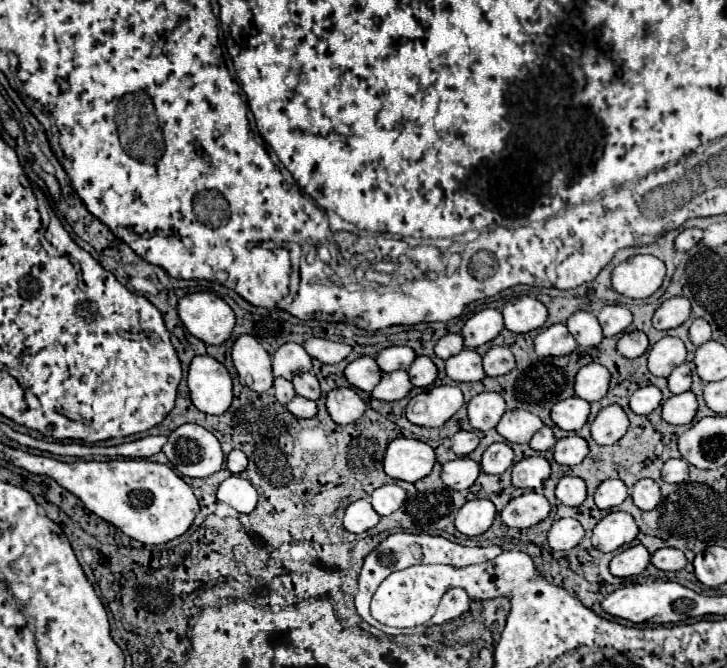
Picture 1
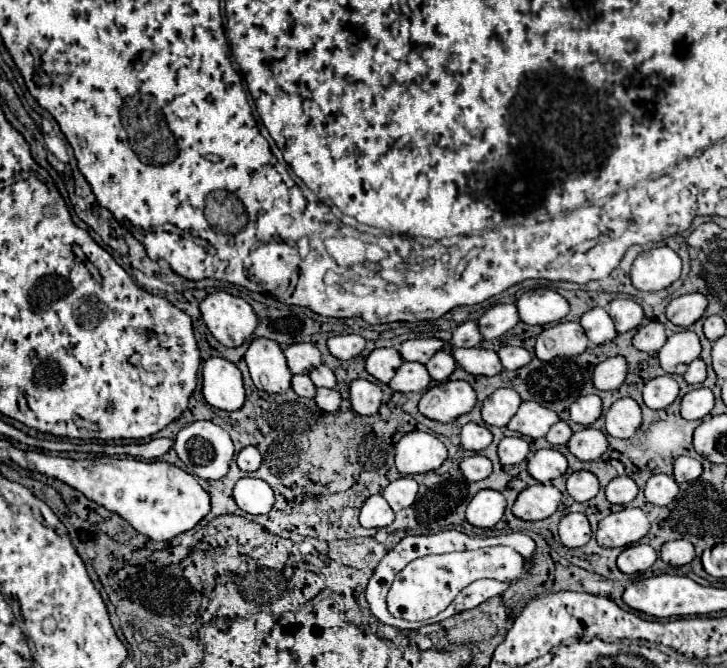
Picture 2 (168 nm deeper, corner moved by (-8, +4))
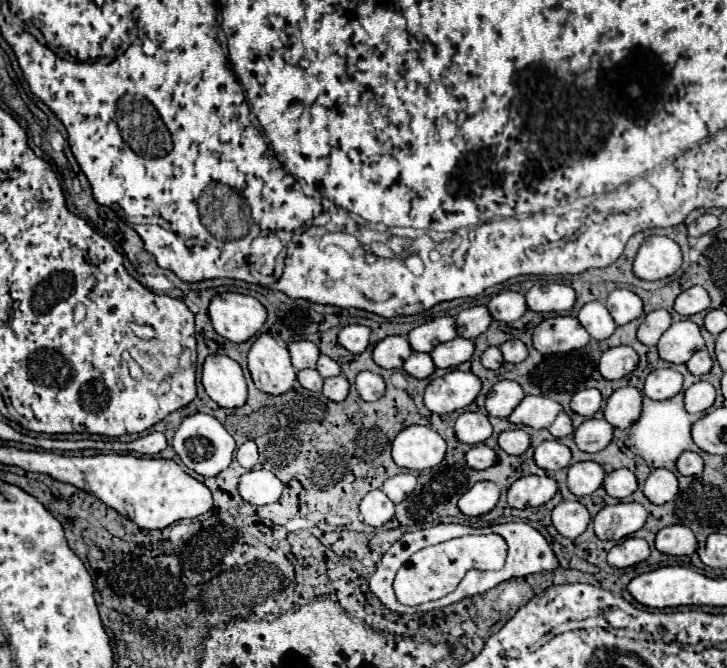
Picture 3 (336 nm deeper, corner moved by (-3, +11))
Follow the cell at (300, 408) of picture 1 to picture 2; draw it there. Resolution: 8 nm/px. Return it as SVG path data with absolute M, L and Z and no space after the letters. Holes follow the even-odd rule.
M316 388L316 396L314 402L318 404L320 410L324 412L336 412L340 406L340 394L336 390L328 390L328 388Z

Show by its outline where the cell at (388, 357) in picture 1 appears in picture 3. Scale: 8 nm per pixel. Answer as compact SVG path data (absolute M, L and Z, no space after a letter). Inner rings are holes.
M445 315L439 319L431 319L419 327L415 327L407 339L411 343L413 351L423 351L423 353L431 353L439 343L451 341L457 337L457 327L455 327L455 319Z

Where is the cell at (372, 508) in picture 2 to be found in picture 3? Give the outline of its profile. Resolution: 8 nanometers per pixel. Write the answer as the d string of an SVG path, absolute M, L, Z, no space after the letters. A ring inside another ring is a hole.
M371 491L361 501L361 519L367 525L379 527L387 523L393 517L393 513L395 513L395 505L387 499L383 491Z

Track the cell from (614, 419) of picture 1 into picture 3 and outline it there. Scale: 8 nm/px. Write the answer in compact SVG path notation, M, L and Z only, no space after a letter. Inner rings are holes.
M635 387L617 389L605 403L605 419L619 429L631 427L641 417L641 391Z

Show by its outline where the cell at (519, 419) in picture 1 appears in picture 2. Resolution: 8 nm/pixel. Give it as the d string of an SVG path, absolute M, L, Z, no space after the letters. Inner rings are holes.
M522 402L518 412L512 416L512 420L508 422L506 428L536 440L536 438L546 436L550 426L556 424L558 420L560 418L550 408L544 408L544 406L536 404L536 402Z

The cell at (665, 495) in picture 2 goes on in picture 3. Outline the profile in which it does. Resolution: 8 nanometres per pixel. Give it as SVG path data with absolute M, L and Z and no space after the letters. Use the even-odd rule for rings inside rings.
M655 469L655 473L651 473L651 477L645 481L643 487L645 497L655 505L669 503L677 495L677 491L679 491L679 481L675 473L669 469Z

